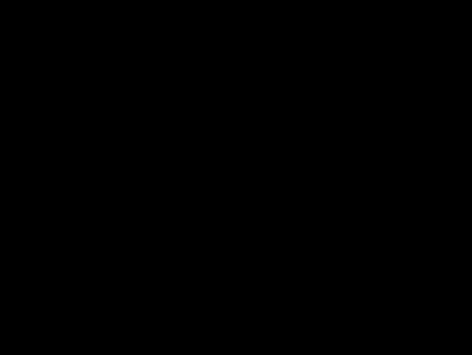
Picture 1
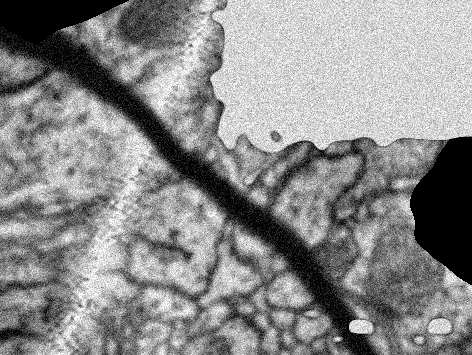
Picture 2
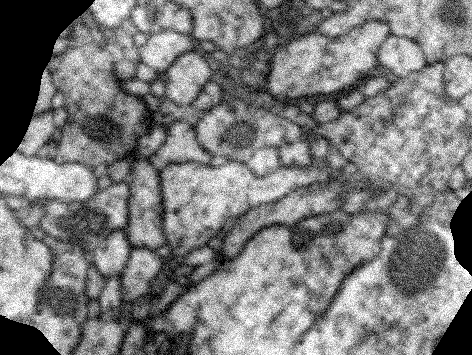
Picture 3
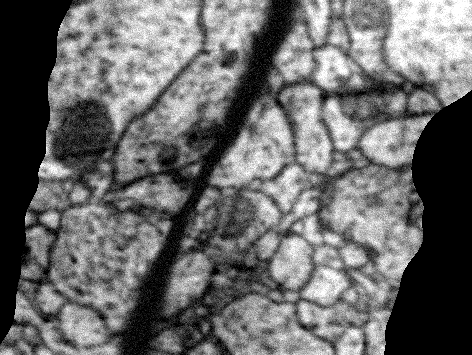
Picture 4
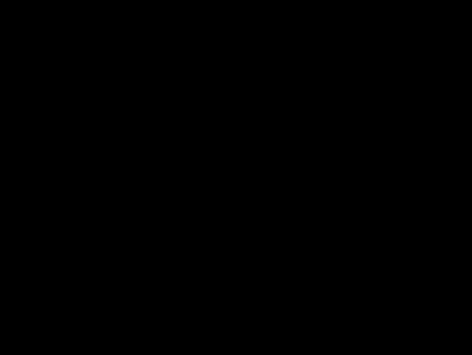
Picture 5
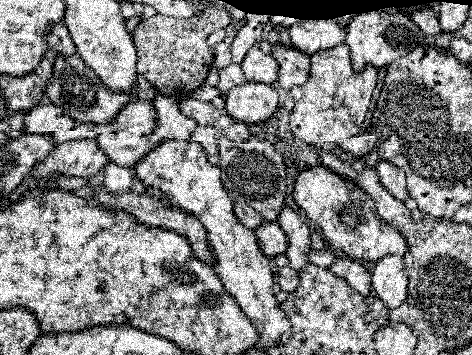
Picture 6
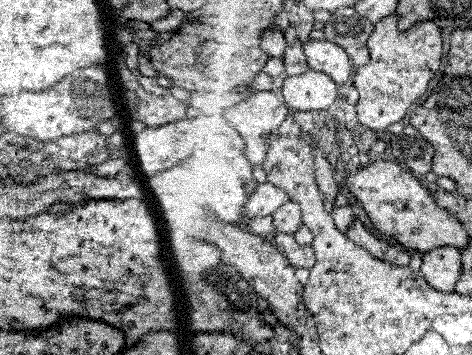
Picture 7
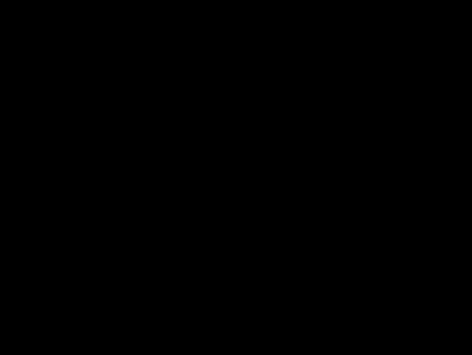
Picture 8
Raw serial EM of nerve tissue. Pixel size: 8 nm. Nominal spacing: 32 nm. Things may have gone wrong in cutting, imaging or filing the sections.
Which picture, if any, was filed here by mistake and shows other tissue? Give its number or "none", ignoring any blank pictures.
none

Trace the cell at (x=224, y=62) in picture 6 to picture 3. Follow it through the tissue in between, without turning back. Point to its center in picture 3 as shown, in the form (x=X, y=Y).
(x=125, y=70)

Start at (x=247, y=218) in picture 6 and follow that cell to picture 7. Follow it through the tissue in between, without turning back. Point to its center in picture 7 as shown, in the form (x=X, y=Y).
(x=267, y=200)

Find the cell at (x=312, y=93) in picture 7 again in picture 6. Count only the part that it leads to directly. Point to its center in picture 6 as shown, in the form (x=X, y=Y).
(x=249, y=103)

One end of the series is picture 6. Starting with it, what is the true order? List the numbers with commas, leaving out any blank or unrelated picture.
6, 4, 3, 2, 7

